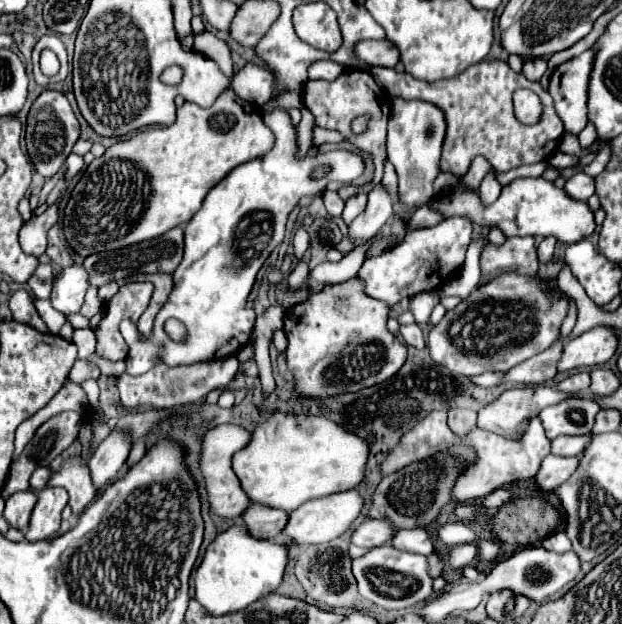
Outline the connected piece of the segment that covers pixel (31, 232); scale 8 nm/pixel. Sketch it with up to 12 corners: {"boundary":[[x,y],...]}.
{"boundary":[[59,201],[19,231],[25,253],[41,257],[47,229],[59,221]]}

